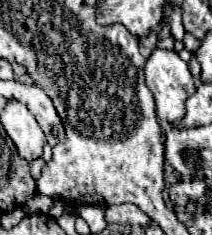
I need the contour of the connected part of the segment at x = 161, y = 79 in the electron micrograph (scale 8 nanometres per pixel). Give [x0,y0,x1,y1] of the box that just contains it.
[145,48,195,124]

